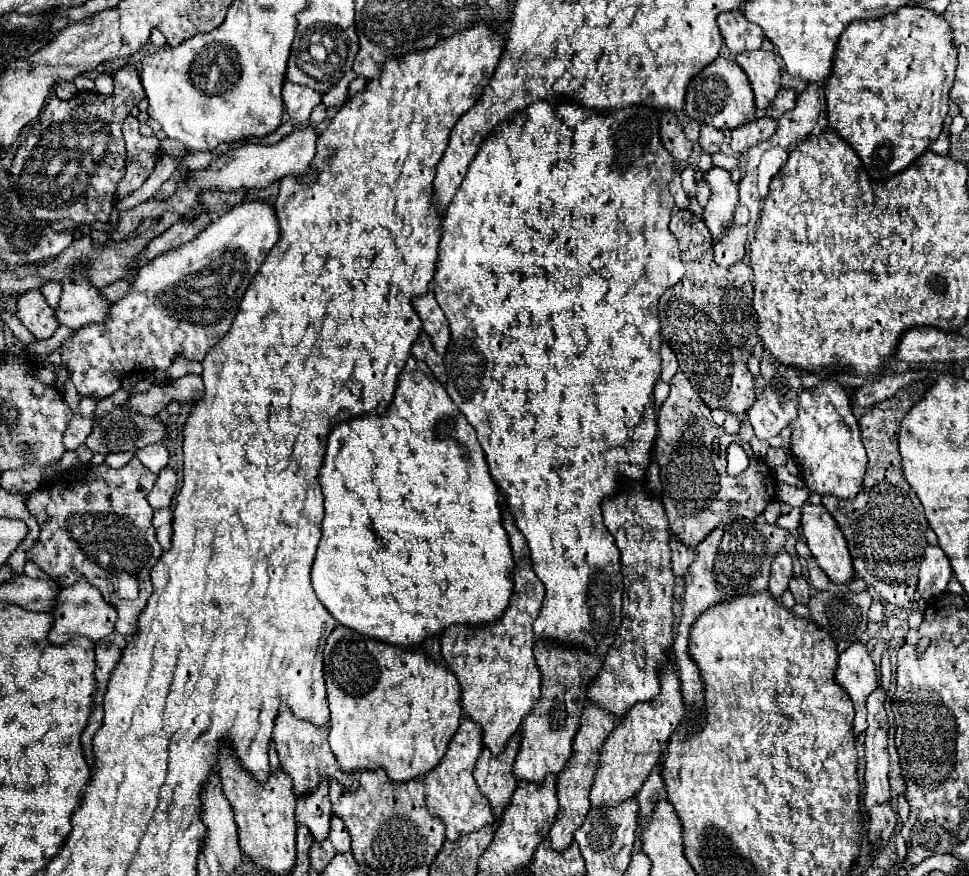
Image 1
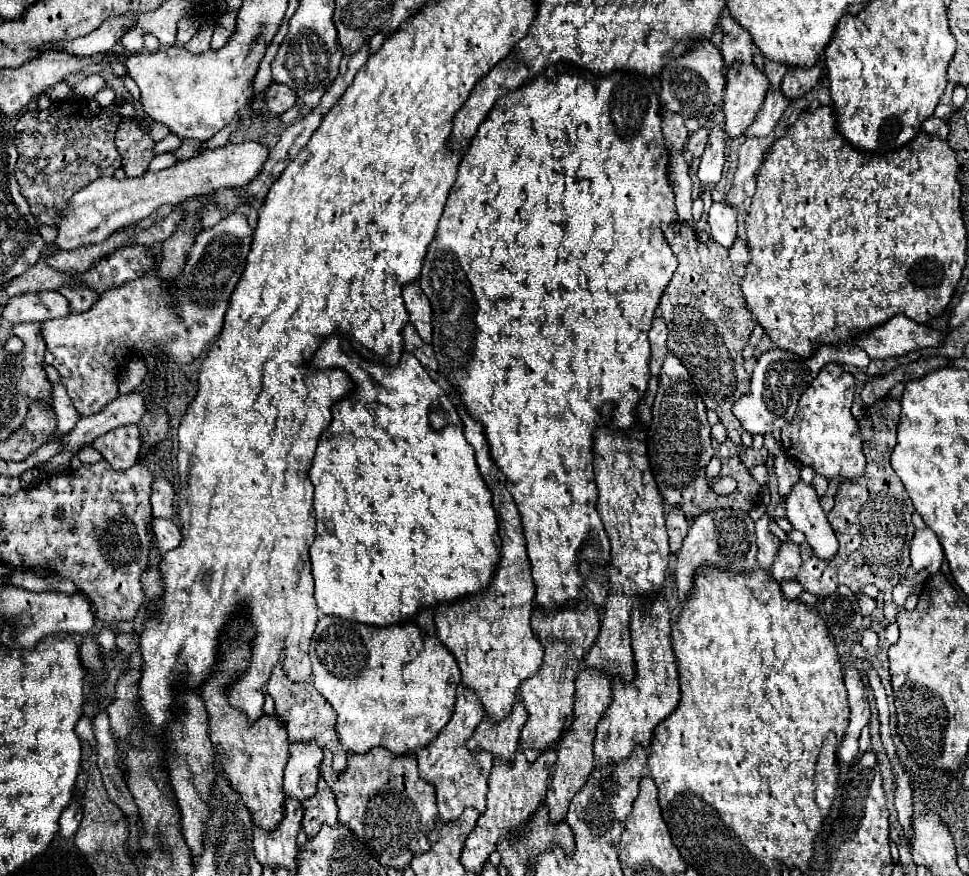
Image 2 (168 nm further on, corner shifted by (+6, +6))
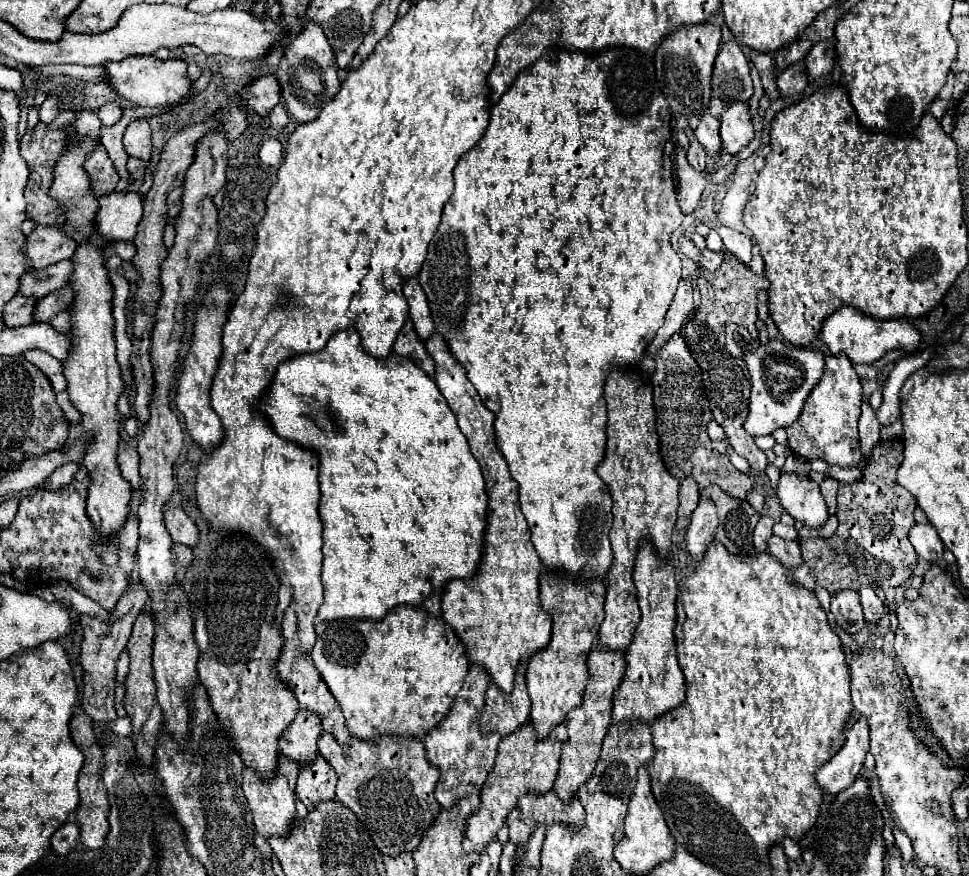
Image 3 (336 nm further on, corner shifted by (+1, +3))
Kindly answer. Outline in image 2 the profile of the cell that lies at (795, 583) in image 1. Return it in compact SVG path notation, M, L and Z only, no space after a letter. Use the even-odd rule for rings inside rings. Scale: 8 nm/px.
M787 541L787 543L781 543L781 549L771 567L771 573L777 581L793 581L797 577L799 565L801 565L799 545L795 545L793 541Z

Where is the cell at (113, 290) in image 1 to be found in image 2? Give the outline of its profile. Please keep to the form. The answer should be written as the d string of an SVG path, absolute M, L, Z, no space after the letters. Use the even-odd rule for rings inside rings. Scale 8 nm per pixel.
M77 287L77 289L63 289L61 291L69 303L71 303L71 313L83 313L85 309L89 309L97 299L99 299L99 293L95 293L95 289L83 289L83 287Z

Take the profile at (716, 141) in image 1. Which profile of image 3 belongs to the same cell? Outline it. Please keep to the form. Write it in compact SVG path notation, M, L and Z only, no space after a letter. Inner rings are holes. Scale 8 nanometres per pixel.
M690 140L690 148L686 152L686 158L694 170L704 170L706 168L706 152L698 140Z

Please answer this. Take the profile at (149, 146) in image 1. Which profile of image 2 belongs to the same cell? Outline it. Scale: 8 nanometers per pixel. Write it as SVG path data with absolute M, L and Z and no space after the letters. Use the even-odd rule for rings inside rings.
M133 117L121 119L115 133L115 145L123 157L123 171L127 177L139 177L147 171L149 161L153 159L155 141Z

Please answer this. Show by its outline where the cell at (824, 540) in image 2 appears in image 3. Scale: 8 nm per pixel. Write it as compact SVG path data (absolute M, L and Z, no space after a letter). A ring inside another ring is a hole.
M782 472L776 486L776 496L782 508L794 520L802 520L808 528L818 528L828 520L828 510L820 494L820 486L808 476L800 478L796 474Z

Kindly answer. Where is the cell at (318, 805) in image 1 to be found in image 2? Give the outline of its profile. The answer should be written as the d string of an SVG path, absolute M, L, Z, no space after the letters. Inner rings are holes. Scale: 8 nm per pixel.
M315 741L289 745L289 761L285 767L285 793L287 797L303 803L317 793L319 765L323 751Z

